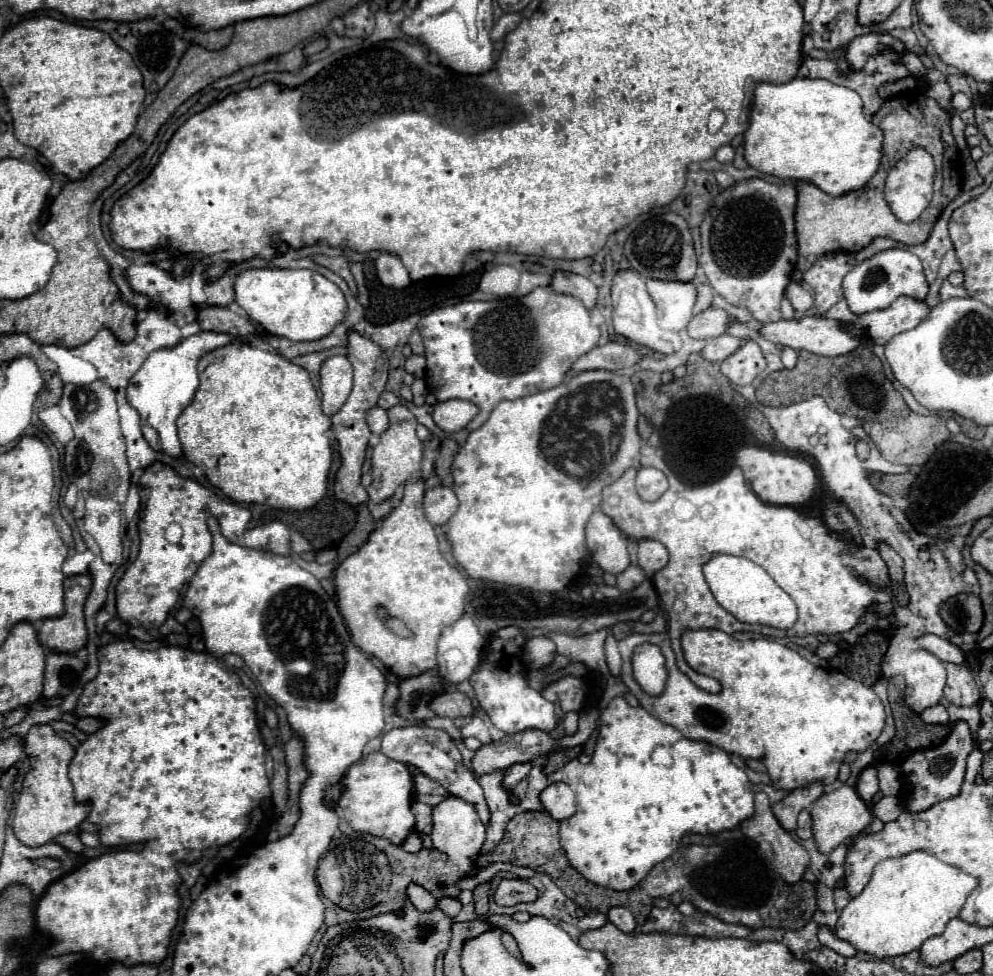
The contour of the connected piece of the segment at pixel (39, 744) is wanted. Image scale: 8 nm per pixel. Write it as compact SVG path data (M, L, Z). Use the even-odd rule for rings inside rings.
M36 724L30 728L24 738L24 750L32 768L24 776L22 792L14 806L12 830L22 844L46 844L54 836L74 830L88 816L90 808L74 802L72 782L68 778L68 764L74 756L74 748L48 724Z

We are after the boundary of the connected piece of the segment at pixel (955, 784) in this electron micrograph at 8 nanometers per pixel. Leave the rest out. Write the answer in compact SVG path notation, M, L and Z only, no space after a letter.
M958 722L958 724L952 726L952 732L944 740L942 746L914 752L902 764L902 772L904 772L908 788L910 788L910 796L908 796L906 804L904 804L904 808L908 812L924 812L924 810L932 808L934 804L938 804L940 800L958 796L962 780L964 780L966 758L968 758L968 754L972 750L974 750L974 740L972 740L972 734L968 730L968 724L966 722Z

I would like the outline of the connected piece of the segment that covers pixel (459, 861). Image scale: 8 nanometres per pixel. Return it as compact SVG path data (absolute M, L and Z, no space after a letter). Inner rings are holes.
M448 796L440 804L434 806L432 824L434 824L434 828L432 828L430 838L432 838L434 848L448 854L448 860L452 862L452 866L458 872L468 872L468 868L472 868L472 856L480 854L480 846L486 838L484 824L480 822L480 818L476 814L474 804L470 804L466 800L460 800L456 796Z

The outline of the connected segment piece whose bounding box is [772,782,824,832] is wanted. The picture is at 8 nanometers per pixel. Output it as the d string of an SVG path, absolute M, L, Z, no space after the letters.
M812 782L804 788L796 788L792 790L788 796L784 796L778 804L774 804L774 814L780 820L782 828L792 832L796 828L796 816L808 808L820 794L824 792L824 784L822 782Z

